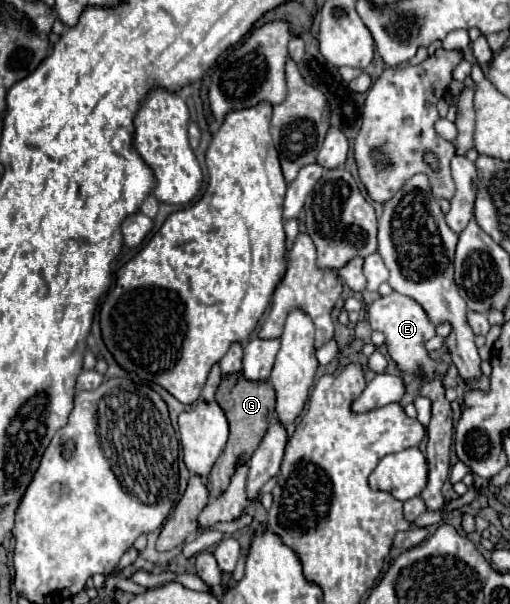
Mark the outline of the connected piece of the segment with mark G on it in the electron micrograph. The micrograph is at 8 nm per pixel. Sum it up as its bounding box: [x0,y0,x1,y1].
[206,375,276,497]

